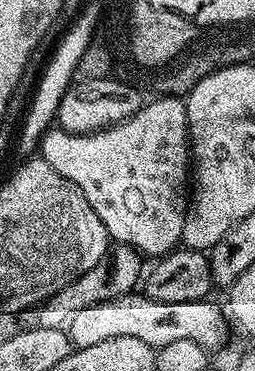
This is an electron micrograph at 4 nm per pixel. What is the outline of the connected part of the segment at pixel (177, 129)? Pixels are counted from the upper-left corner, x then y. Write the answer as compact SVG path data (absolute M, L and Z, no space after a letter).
M159 96L140 106L131 118L91 134L74 134L62 128L47 130L41 139L41 157L65 180L72 182L101 216L112 243L130 246L140 255L170 254L180 245L189 209L189 135L187 103L179 96Z

